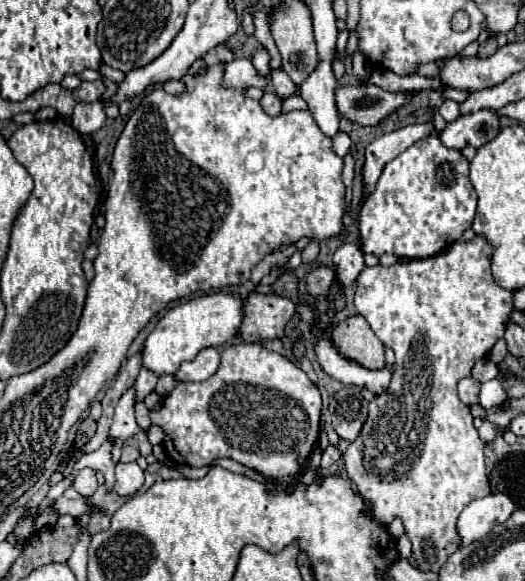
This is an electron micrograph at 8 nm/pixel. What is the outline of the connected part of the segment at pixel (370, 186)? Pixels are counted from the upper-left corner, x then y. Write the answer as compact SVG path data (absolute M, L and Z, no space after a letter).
M413 124L413 126L405 126L401 130L383 134L381 138L373 140L365 148L365 164L361 172L363 174L363 200L367 200L373 194L385 164L429 134L433 134L433 124Z

